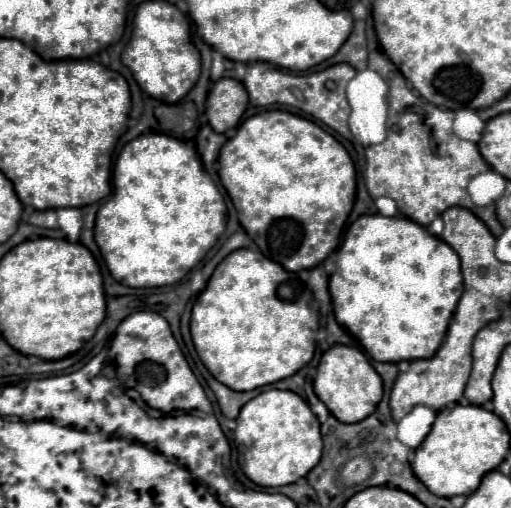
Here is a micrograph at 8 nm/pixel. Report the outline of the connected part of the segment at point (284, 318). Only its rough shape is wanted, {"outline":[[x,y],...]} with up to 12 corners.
{"outline":[[261,251],[227,255],[193,305],[203,365],[233,391],[315,353],[313,293]]}

